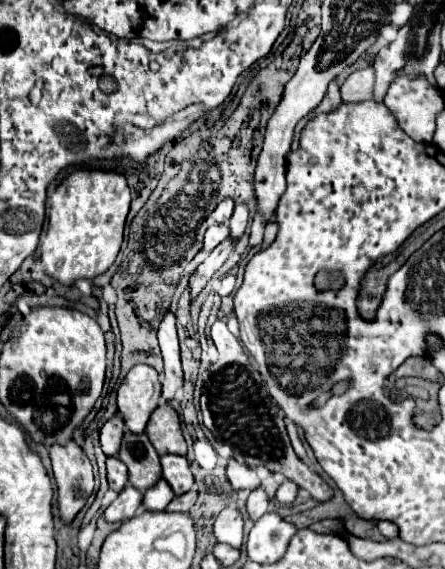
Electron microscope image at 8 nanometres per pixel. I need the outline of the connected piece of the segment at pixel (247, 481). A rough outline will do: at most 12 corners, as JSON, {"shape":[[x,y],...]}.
{"shape":[[234,458],[228,462],[228,480],[234,490],[260,486],[258,474]]}

